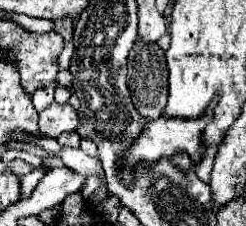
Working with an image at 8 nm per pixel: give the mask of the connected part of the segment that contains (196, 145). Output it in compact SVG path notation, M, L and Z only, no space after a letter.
M214 102L206 108L206 112L196 118L196 120L182 120L182 118L168 118L168 116L160 116L154 122L148 122L142 132L138 134L138 138L132 142L132 146L126 152L118 154L118 174L120 180L126 188L134 188L134 170L140 162L158 162L160 158L172 158L176 154L188 154L190 160L196 164L200 164L202 160L202 132L204 126L210 122L212 118L212 110L214 110Z

